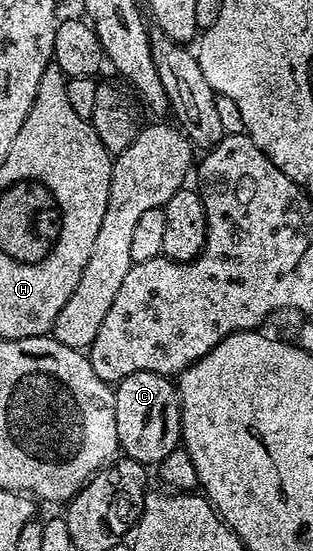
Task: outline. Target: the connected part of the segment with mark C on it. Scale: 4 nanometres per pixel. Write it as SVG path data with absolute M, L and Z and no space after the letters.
M155 372L128 374L114 388L116 410L116 438L121 455L147 466L156 466L182 439L182 406L178 403L178 389L169 376Z

